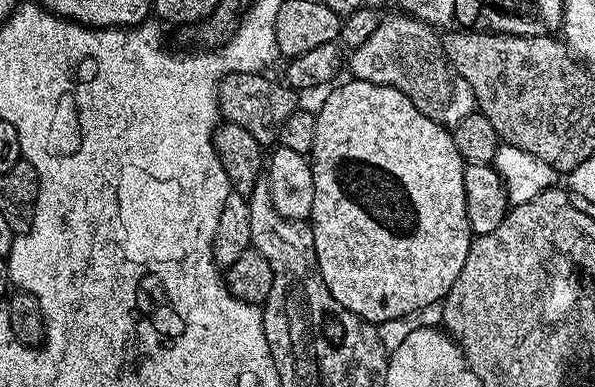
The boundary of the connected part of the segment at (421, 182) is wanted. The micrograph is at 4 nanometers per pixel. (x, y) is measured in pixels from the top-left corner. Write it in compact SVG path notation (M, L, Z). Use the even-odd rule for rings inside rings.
M355 77L349 80L349 83L344 83L341 87L333 86L328 92L333 91L325 97L320 111L315 112L314 145L310 152L312 176L314 177L314 205L310 216L310 226L314 233L318 269L334 301L350 309L350 313L354 313L365 323L379 325L426 309L426 305L441 302L448 294L450 285L454 285L458 273L462 273L462 265L466 265L466 253L474 238L466 217L466 189L464 188L466 164L454 145L451 130L423 115L414 105L414 101L406 97L406 93L393 87L362 81Z

